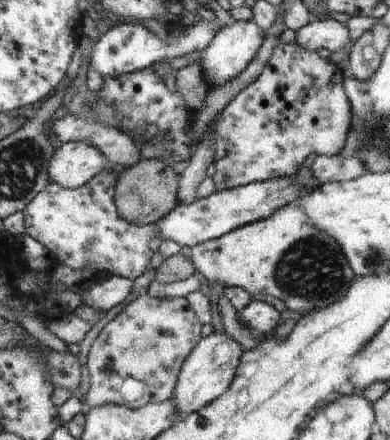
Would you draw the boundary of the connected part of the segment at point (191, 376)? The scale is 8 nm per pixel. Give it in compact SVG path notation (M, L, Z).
M213 331L207 338L202 338L195 350L188 356L187 361L183 364L183 370L179 374L177 391L172 397L178 410L175 422L185 420L193 412L197 412L201 408L205 408L207 404L211 404L213 400L219 399L231 386L232 380L236 378L243 354L244 350L241 349L241 345L238 345L238 342L226 333Z

